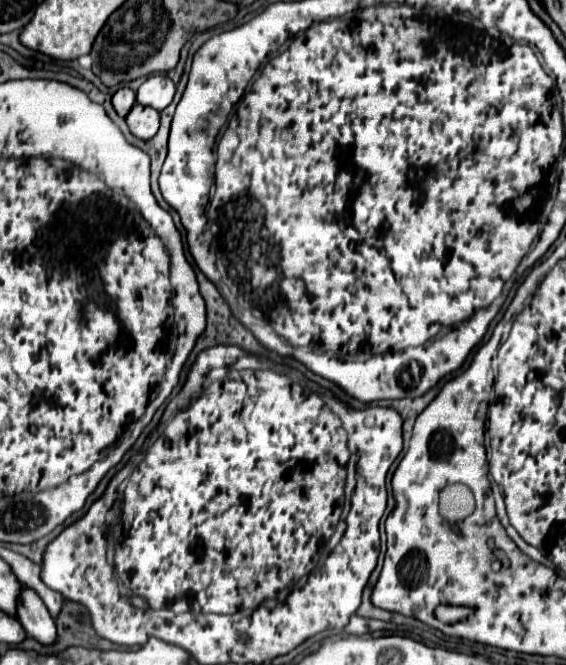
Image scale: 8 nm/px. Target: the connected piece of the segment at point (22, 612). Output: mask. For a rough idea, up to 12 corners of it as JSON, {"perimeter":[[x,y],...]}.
{"perimeter":[[22,590],[18,620],[40,644],[58,640],[54,618],[34,590]]}

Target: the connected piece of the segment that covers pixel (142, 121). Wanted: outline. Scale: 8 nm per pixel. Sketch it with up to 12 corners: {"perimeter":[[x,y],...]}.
{"perimeter":[[134,104],[126,116],[130,132],[150,140],[160,116],[154,108]]}

